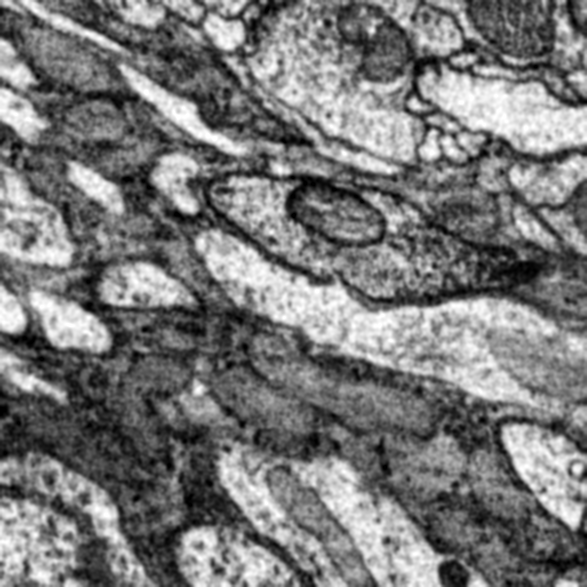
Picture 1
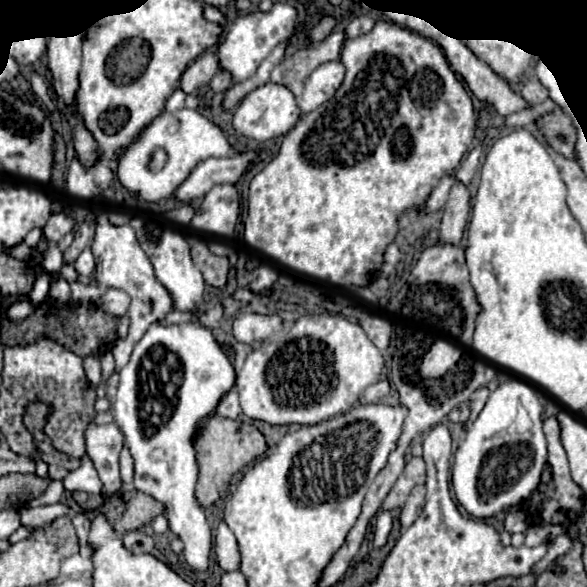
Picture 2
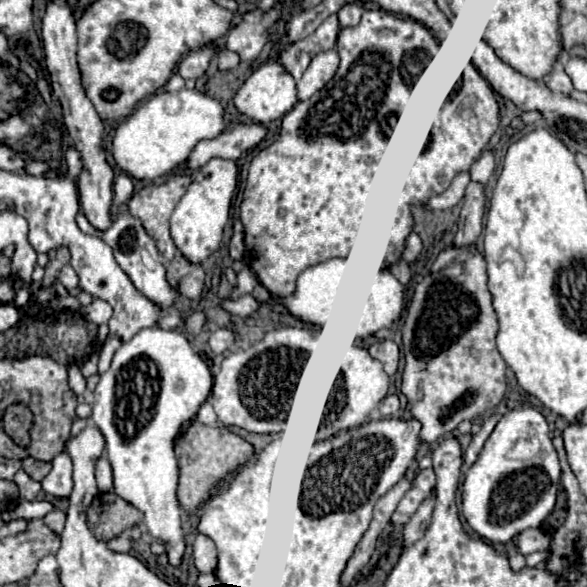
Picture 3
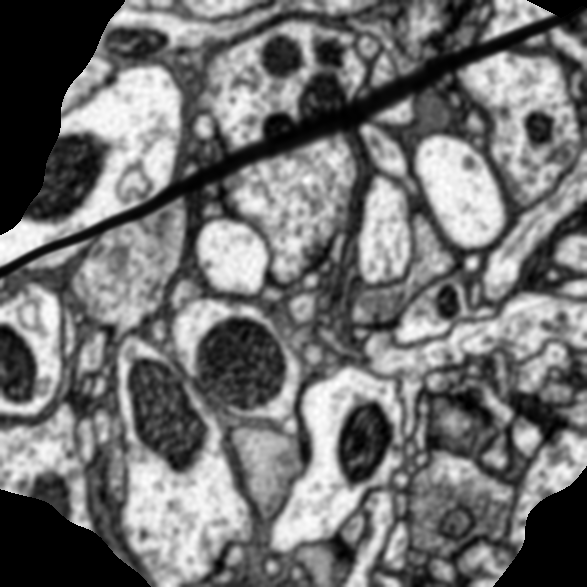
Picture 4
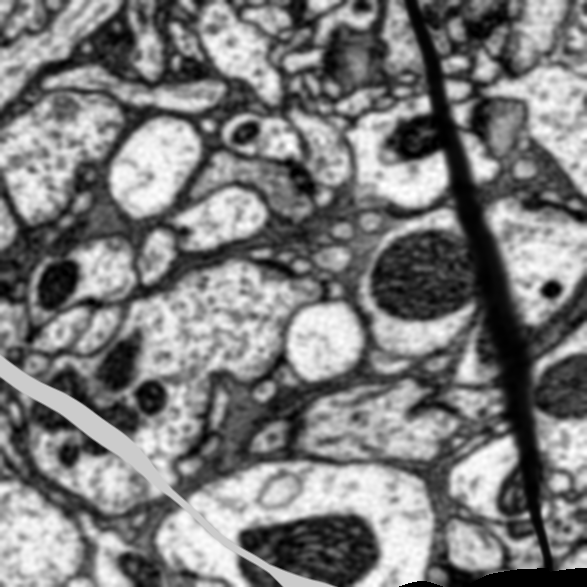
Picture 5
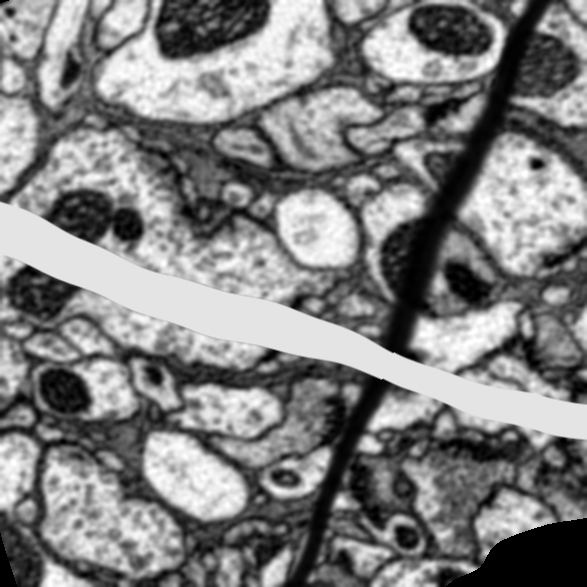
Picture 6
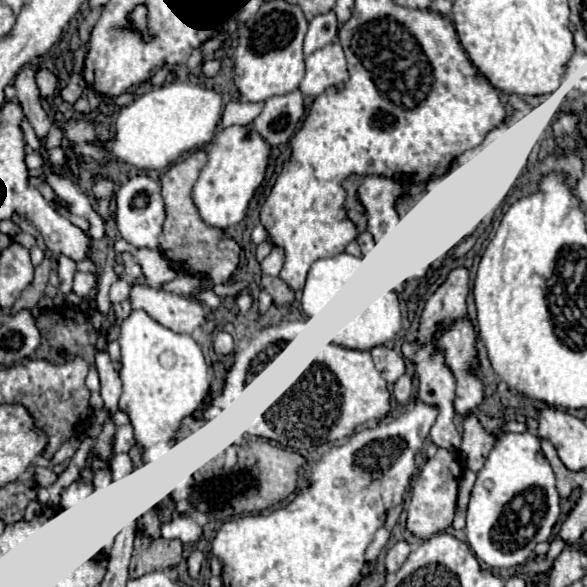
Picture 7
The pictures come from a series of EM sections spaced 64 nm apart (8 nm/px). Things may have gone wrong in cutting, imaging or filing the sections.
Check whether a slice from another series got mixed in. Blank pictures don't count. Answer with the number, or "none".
1

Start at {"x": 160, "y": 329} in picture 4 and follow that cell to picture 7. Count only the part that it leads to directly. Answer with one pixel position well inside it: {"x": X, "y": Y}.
{"x": 404, "y": 388}

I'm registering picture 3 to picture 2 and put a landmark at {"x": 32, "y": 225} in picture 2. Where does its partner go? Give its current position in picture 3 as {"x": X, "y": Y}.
{"x": 13, "y": 239}

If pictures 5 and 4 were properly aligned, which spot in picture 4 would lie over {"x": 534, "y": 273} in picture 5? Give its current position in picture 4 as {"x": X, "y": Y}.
{"x": 168, "y": 525}

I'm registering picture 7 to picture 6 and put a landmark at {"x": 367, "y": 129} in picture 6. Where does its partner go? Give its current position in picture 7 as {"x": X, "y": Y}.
{"x": 443, "y": 399}

